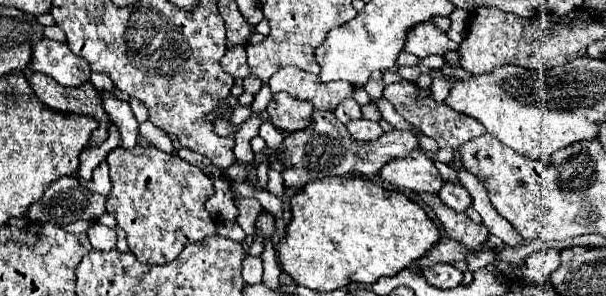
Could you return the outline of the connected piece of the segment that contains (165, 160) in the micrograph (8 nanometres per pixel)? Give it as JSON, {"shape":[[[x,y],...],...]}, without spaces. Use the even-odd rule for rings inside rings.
{"shape":[[[117,147],[107,157],[109,175],[113,189],[107,195],[107,213],[115,217],[117,225],[127,233],[127,245],[129,251],[149,265],[165,265],[179,257],[185,245],[197,243],[209,235],[217,233],[215,221],[205,211],[205,201],[215,193],[211,179],[195,165],[179,159],[177,155],[163,153],[159,149],[145,149],[145,147],[133,147],[123,149]]]}

